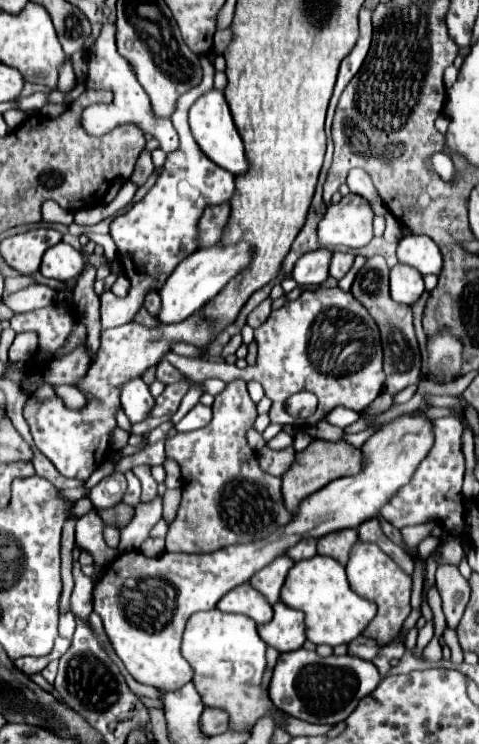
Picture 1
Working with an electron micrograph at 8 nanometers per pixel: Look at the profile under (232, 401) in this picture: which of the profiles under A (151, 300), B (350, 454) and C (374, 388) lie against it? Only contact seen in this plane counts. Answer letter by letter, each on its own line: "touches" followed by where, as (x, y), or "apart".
A: apart
B: touches (281, 493)
C: touches (237, 379)

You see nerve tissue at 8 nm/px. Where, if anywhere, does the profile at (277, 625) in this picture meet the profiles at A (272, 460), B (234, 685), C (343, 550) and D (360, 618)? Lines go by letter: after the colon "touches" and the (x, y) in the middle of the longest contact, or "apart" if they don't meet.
A: apart
B: touches (260, 636)
C: apart
D: touches (298, 610)

